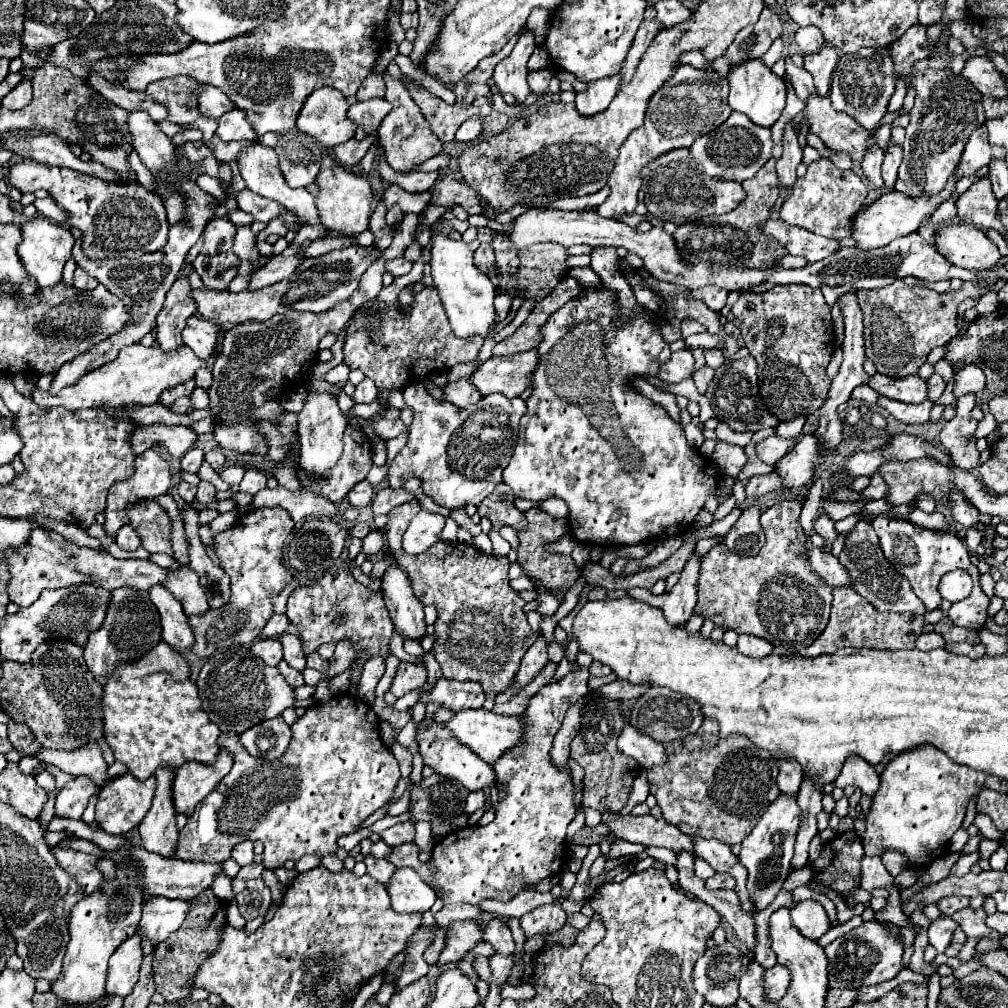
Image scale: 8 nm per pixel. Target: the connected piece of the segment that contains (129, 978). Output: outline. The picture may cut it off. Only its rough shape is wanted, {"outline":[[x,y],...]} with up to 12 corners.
{"outline":[[140,936],[124,940],[110,958],[106,990],[128,996],[136,984]]}

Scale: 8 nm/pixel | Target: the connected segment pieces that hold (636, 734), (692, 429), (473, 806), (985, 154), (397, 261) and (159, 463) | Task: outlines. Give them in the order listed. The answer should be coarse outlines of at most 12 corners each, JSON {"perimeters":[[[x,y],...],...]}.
{"perimeters":[[[630,724],[618,736],[618,748],[644,768],[664,762],[664,746]],[[702,424],[684,426],[686,440],[692,448],[704,442]],[[482,790],[470,792],[466,798],[466,814],[486,804]],[[984,126],[972,132],[956,176],[1004,158],[1004,148],[988,142]],[[404,258],[386,262],[386,272],[402,276],[412,270],[412,262]],[[154,450],[136,458],[136,474],[108,492],[104,530],[128,524],[130,504],[170,488],[168,462]]]}

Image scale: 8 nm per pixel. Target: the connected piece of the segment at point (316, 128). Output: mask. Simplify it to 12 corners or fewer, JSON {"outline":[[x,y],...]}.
{"outline":[[314,90],[296,126],[334,148],[356,132],[344,94]]}

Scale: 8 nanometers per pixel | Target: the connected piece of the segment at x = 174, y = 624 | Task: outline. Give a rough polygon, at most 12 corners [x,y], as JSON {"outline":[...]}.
{"outline":[[156,584],[150,598],[160,612],[162,640],[178,654],[194,644],[180,602]]}

